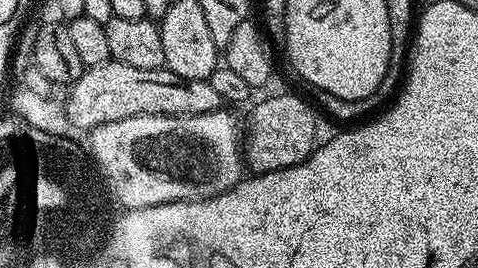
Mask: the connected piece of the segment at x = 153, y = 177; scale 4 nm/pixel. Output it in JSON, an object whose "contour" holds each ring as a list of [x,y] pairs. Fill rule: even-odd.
{"contour":[[[221,108],[211,110],[205,114],[190,115],[136,115],[128,119],[114,120],[113,123],[104,123],[90,130],[90,141],[96,146],[97,157],[104,162],[104,169],[108,171],[109,177],[116,182],[120,190],[120,197],[132,207],[149,207],[156,204],[170,204],[171,202],[204,202],[208,198],[218,196],[227,190],[233,190],[242,181],[246,174],[246,159],[242,149],[242,122],[231,114],[231,109]]]}

